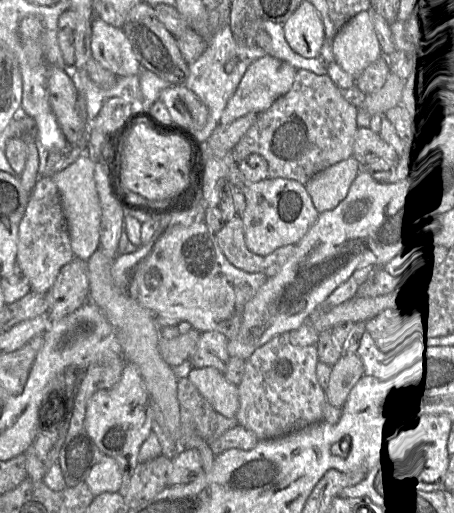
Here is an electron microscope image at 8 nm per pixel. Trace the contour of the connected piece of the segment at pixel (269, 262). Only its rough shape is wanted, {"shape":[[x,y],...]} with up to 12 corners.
{"shape":[[233,189],[237,216],[216,235],[231,264],[249,273],[276,275],[296,244],[261,256],[245,241],[246,197]]}

